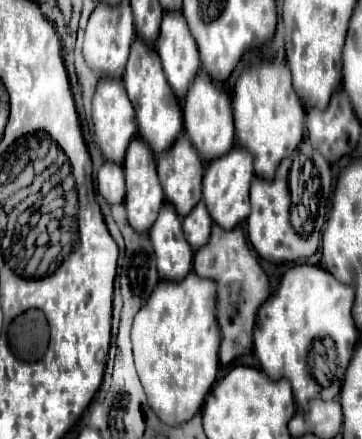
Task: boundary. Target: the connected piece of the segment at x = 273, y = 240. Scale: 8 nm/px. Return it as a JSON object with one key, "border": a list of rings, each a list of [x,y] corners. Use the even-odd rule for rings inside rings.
{"border":[[[276,174],[271,181],[264,178],[254,178],[251,183],[249,200],[251,212],[246,222],[247,239],[256,252],[270,262],[292,262],[298,258],[310,258],[318,248],[318,234],[308,234],[302,238],[292,230],[290,224],[290,202],[292,202],[292,190],[288,190],[288,174]],[[290,196],[290,200],[288,200]]]}

